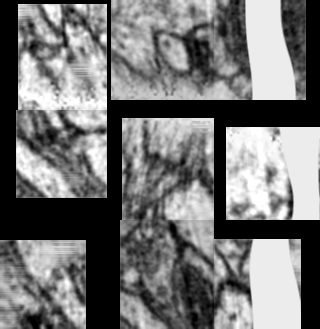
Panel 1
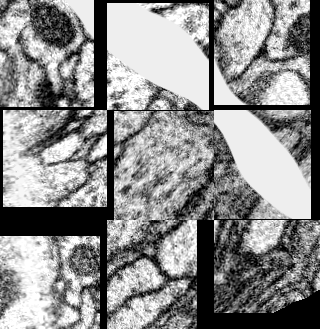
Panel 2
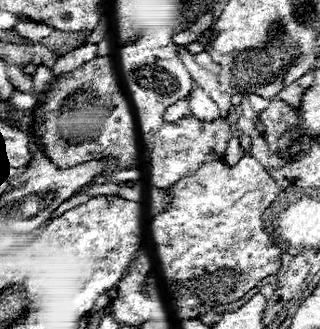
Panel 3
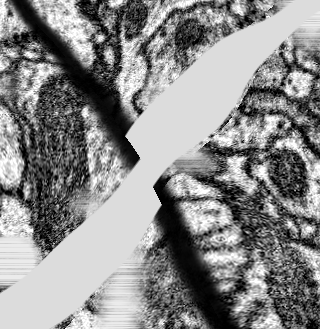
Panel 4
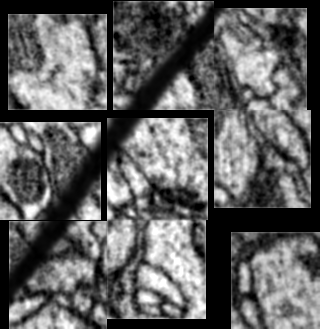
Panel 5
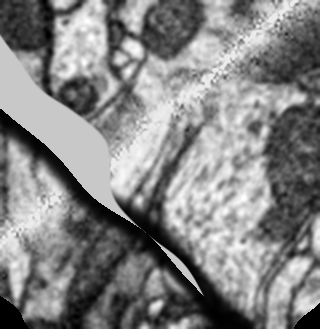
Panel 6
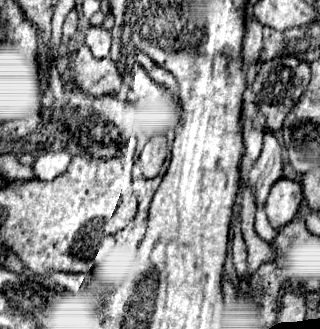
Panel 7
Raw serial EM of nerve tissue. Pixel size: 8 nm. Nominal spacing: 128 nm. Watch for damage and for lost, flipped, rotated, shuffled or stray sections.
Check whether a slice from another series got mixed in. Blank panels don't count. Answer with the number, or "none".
7

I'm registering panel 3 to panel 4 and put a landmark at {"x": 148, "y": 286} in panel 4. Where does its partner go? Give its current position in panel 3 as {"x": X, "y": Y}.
{"x": 304, "y": 238}

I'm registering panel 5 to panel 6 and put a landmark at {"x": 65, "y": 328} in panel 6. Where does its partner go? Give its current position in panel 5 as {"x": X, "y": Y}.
{"x": 147, "y": 294}

